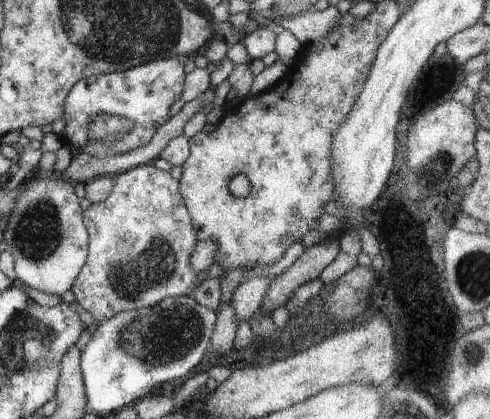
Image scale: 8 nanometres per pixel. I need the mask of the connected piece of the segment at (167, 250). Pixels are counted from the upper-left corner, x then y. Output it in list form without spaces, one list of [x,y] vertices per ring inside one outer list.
[[[145,163],[136,167],[131,167],[129,170],[123,173],[114,175],[112,180],[111,192],[98,203],[91,203],[91,205],[83,211],[83,222],[88,232],[88,255],[86,258],[85,266],[81,269],[81,272],[77,275],[77,278],[73,281],[72,291],[75,294],[75,304],[80,304],[81,308],[85,308],[89,314],[92,314],[97,323],[103,324],[110,318],[113,318],[116,314],[122,313],[123,311],[134,311],[135,309],[142,309],[145,307],[153,306],[158,302],[161,302],[166,298],[173,298],[179,295],[187,295],[188,293],[194,292],[193,287],[199,284],[195,283],[197,274],[193,267],[189,264],[189,259],[195,245],[198,240],[195,234],[194,226],[191,222],[187,207],[185,206],[183,197],[180,193],[180,181],[173,178],[169,171],[157,169],[153,163]]]

